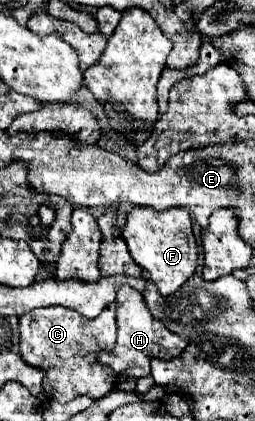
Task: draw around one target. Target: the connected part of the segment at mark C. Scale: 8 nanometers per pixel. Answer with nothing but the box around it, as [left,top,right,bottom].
[19,304,117,403]

